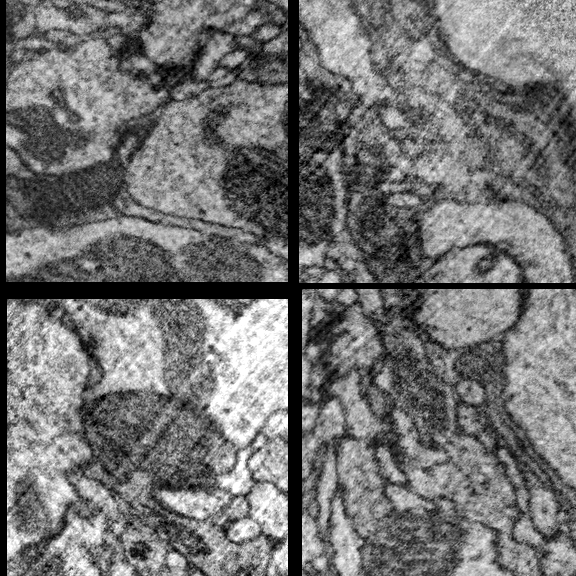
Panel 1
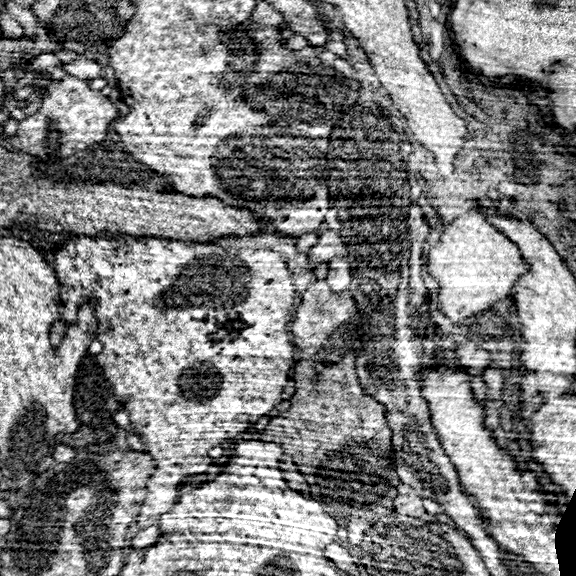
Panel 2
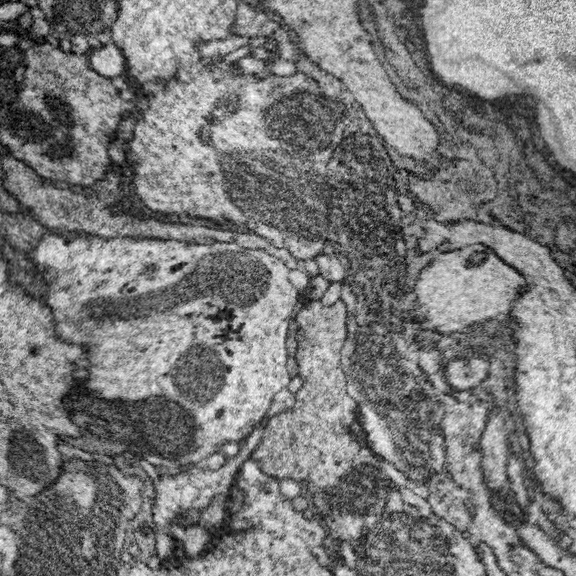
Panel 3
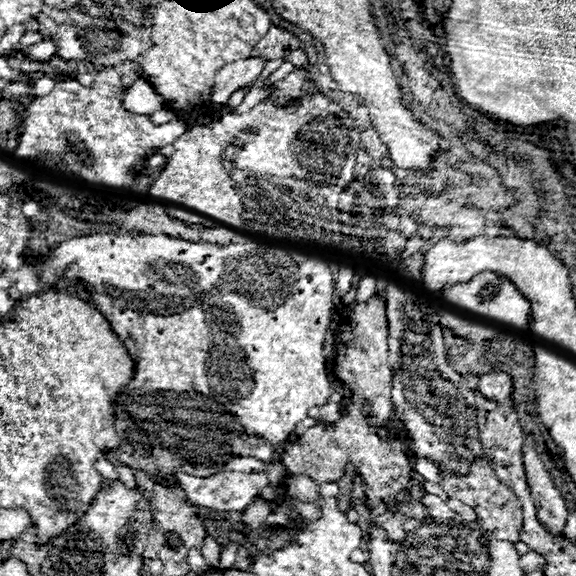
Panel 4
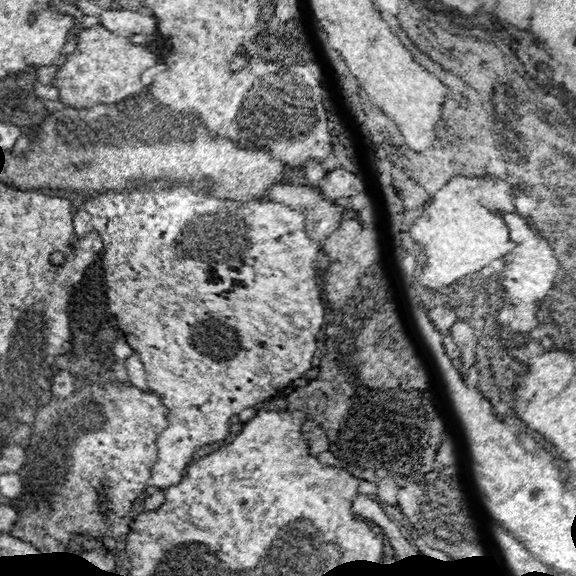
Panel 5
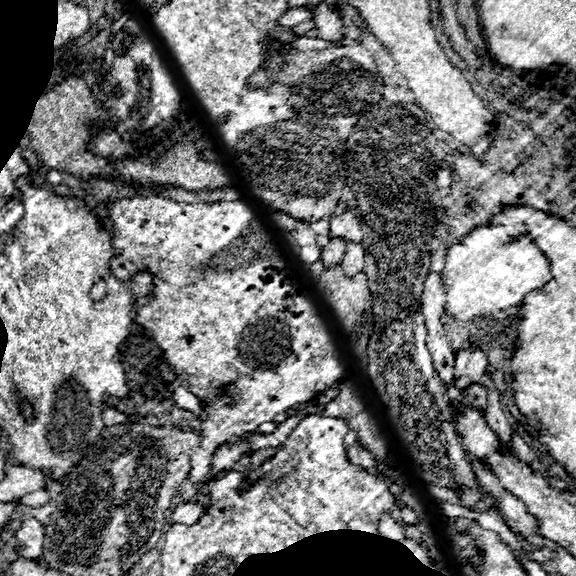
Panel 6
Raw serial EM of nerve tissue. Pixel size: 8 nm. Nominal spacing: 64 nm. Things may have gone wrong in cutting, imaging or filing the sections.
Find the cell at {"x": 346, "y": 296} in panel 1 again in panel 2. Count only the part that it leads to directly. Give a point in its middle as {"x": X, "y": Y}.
{"x": 340, "y": 278}

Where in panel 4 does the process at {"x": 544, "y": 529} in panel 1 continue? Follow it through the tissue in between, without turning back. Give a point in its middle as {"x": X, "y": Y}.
{"x": 549, "y": 504}

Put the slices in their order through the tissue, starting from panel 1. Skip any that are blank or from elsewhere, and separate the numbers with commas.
1, 4, 3, 6, 2, 5

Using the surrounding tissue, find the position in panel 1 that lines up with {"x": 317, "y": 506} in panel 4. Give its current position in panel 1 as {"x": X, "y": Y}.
{"x": 282, "y": 520}

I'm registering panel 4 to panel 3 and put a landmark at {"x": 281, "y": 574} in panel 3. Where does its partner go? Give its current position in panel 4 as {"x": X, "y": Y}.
{"x": 324, "y": 574}

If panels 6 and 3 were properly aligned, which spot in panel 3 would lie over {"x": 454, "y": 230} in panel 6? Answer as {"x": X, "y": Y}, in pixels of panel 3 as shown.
{"x": 426, "y": 254}

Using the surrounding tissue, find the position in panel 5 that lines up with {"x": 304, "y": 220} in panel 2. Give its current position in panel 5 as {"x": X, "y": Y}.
{"x": 310, "y": 164}

